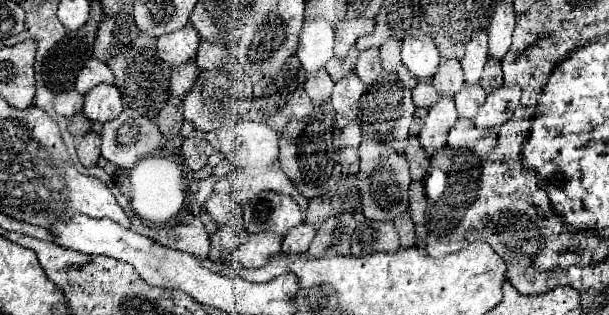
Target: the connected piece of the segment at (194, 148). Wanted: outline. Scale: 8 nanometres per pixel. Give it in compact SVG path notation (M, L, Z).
M185 138L181 146L181 156L185 158L185 164L189 166L189 170L195 170L195 172L207 164L207 158L211 154L213 154L213 148L207 140L201 140L201 144L197 144L197 140Z

